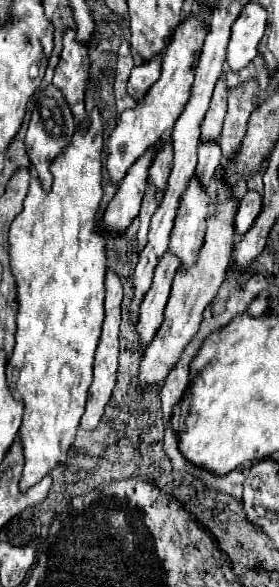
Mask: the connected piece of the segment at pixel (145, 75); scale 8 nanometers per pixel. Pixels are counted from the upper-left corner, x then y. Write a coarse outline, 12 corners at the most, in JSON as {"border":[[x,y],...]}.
{"border":[[161,57],[131,71],[127,91],[135,101],[159,79]]}

